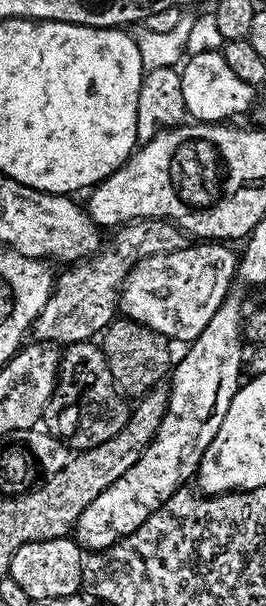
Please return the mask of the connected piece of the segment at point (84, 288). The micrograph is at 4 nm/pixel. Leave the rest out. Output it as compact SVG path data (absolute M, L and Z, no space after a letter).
M133 220L122 225L112 236L115 237L108 244L106 241L99 251L64 267L63 273L56 275L52 294L32 324L34 341L63 346L94 341L116 319L119 293L135 265L147 256L173 254L189 244L187 233L170 220Z

